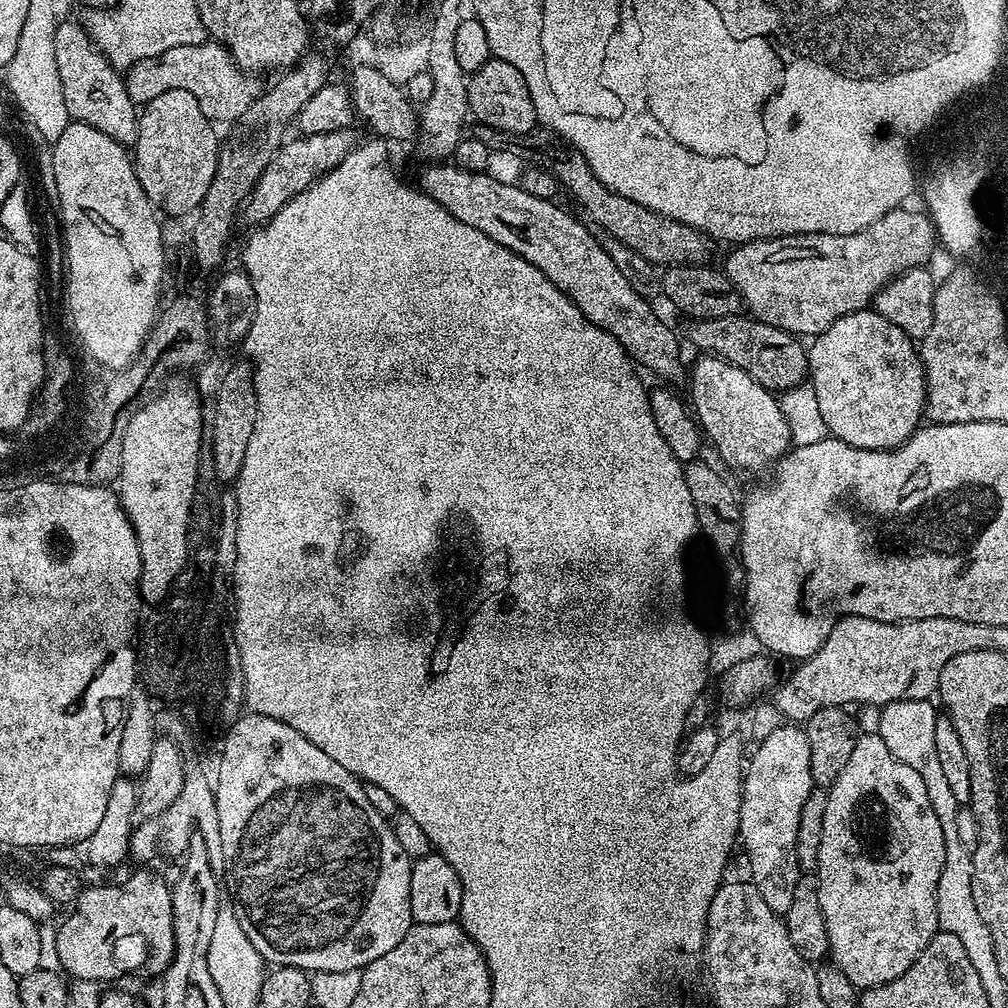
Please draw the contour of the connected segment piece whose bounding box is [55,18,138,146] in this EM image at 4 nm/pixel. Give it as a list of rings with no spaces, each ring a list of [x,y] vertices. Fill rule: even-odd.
[[[61,19],[55,35],[55,61],[58,64],[58,75],[62,82],[62,93],[66,100],[66,110],[73,121],[89,124],[104,134],[110,134],[112,140],[119,144],[132,146],[136,143],[136,122],[138,119],[137,105],[132,103],[125,77],[113,67],[103,52],[96,49],[96,43],[88,37],[81,21]]]

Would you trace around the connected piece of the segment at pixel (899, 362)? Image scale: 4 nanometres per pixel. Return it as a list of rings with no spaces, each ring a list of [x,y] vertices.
[[[874,310],[846,314],[842,318],[838,318],[838,322],[834,322],[834,326],[830,326],[821,336],[817,336],[811,341],[810,348],[814,353],[814,363],[810,368],[810,385],[817,394],[818,406],[820,407],[822,418],[825,419],[827,431],[831,433],[835,439],[846,442],[850,446],[858,446],[866,450],[898,448],[901,444],[905,444],[905,442],[916,433],[917,428],[921,427],[922,417],[926,412],[924,361],[920,358],[920,348],[912,344],[915,344],[913,337],[906,335],[901,328],[894,326],[894,322],[882,318],[882,314],[878,314]]]

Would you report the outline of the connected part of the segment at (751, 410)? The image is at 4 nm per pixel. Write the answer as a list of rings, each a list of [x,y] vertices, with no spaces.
[[[704,354],[701,357],[692,368],[690,404],[703,435],[712,439],[721,458],[730,467],[741,468],[744,472],[771,469],[777,462],[783,461],[792,438],[781,401],[746,374],[746,370],[726,362],[721,356]]]

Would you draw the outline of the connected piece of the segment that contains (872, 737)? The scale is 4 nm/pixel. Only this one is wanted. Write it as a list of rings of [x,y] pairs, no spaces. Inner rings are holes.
[[[864,734],[857,739],[854,750],[850,754],[850,762],[846,762],[842,774],[838,774],[838,778],[830,785],[827,795],[824,833],[817,854],[816,868],[818,873],[820,872],[818,891],[822,902],[822,914],[826,918],[830,956],[835,966],[845,972],[846,977],[856,989],[877,988],[886,982],[894,982],[894,978],[906,974],[906,970],[910,970],[910,966],[914,966],[914,962],[922,954],[922,950],[926,950],[926,946],[935,938],[940,927],[936,891],[943,864],[946,862],[942,822],[938,820],[938,815],[935,814],[931,805],[930,795],[927,793],[926,782],[923,780],[922,774],[889,755],[884,740],[877,734]]]

